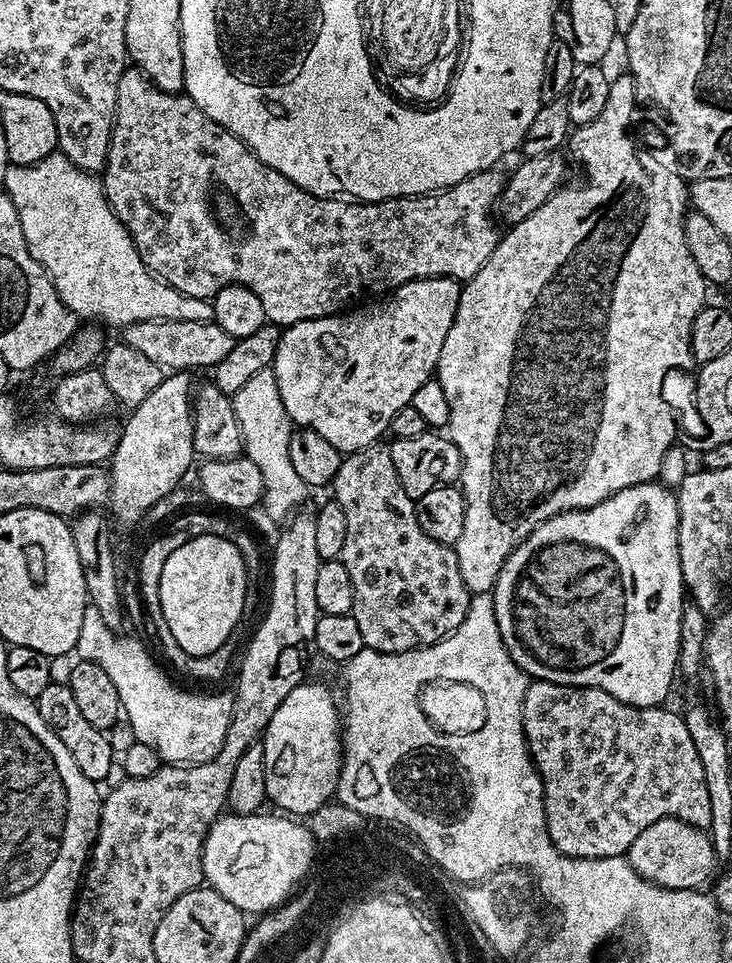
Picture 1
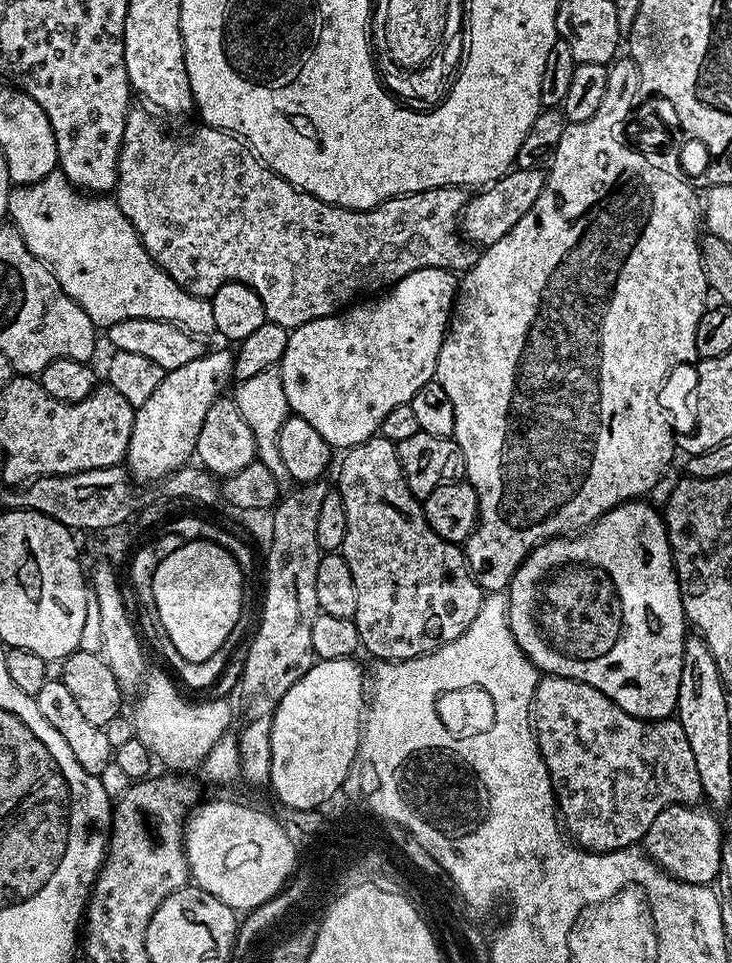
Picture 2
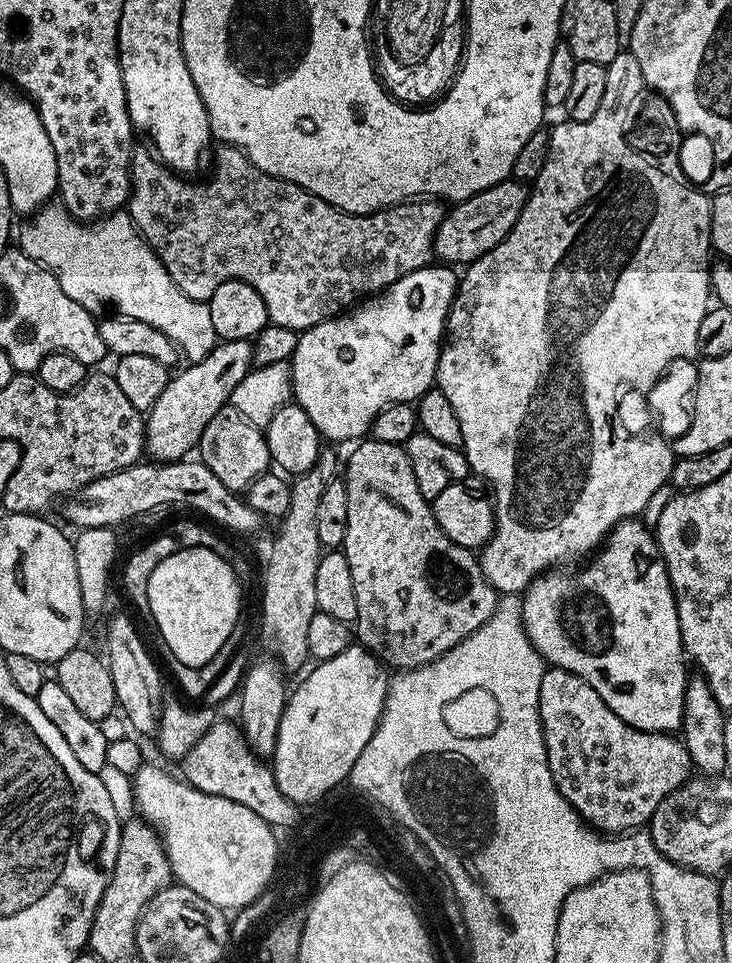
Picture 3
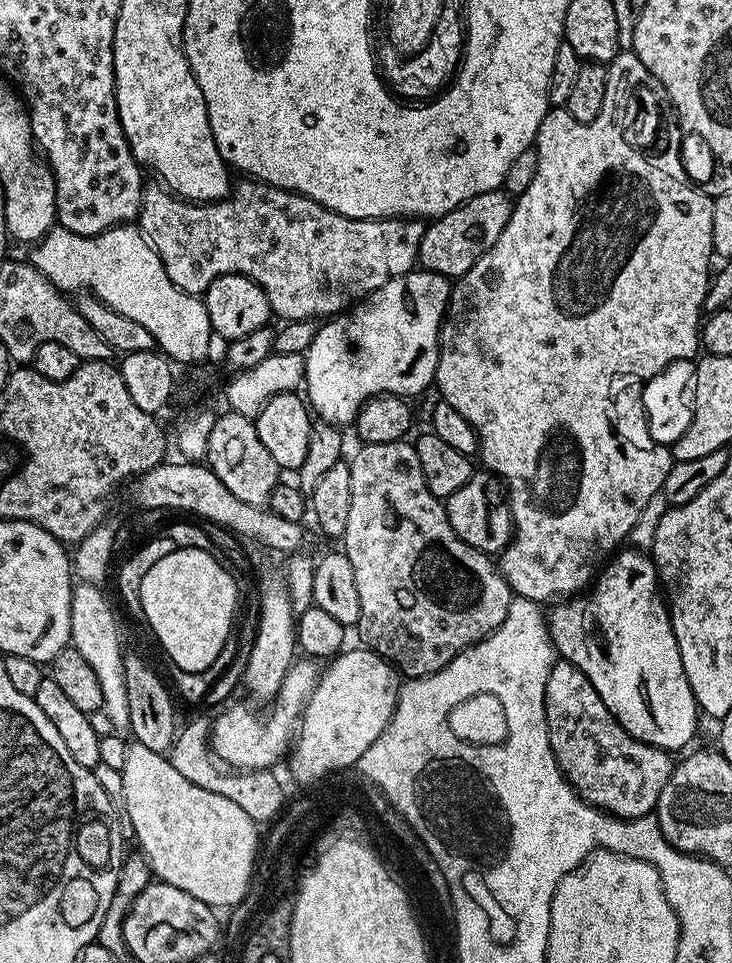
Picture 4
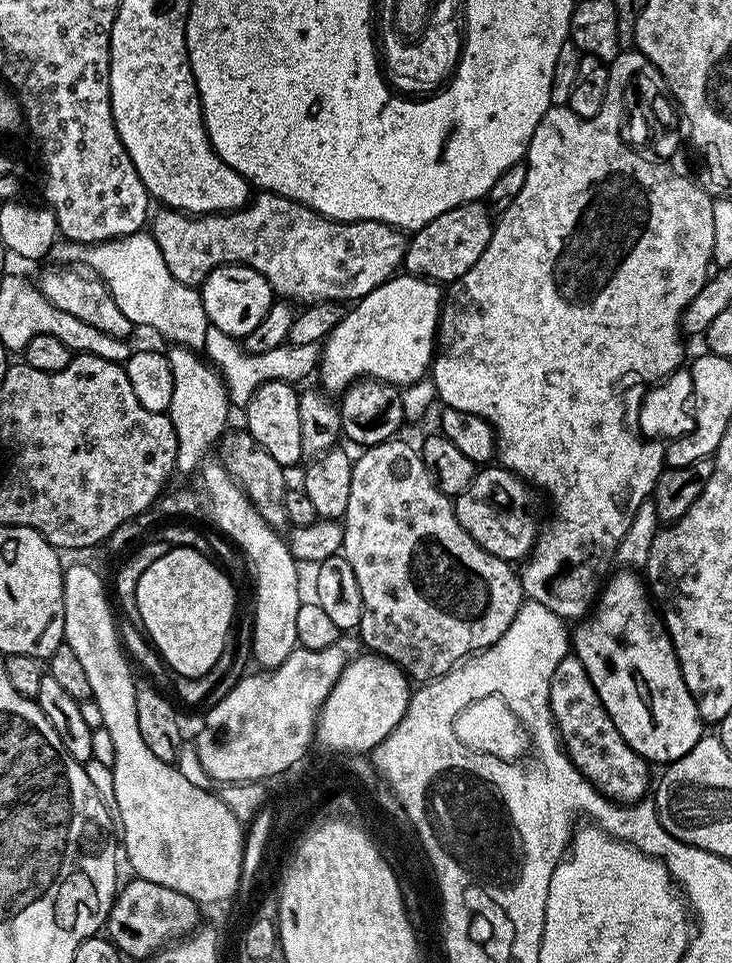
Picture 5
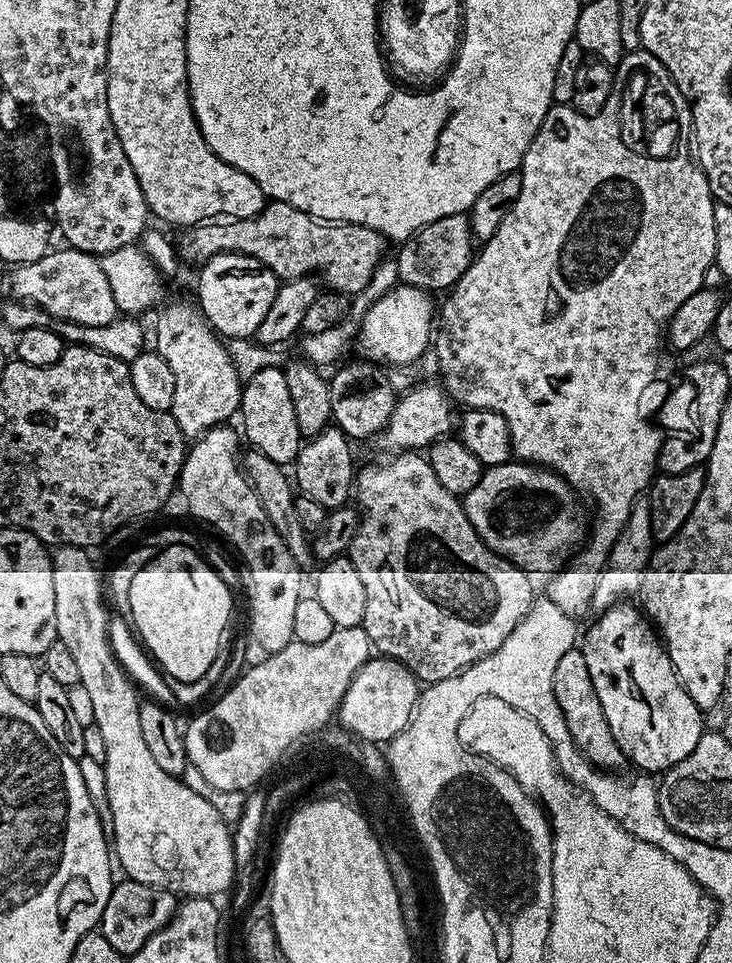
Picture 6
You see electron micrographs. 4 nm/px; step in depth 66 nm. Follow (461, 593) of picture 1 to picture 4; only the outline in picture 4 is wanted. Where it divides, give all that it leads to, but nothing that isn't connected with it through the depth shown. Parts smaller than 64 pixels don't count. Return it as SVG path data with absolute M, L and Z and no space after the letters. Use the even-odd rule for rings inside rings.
M407 439L360 446L356 452L356 457L350 460L348 469L350 470L350 518L346 521L346 530L342 537L342 543L344 543L342 551L344 555L350 558L350 566L354 566L354 582L358 585L359 643L370 651L377 652L383 660L387 660L393 668L399 670L405 677L434 674L438 670L442 670L442 666L446 666L446 662L455 658L463 648L477 644L479 640L485 640L494 629L502 626L514 595L512 587L506 582L506 578L500 573L499 567L494 563L493 557L489 553L480 552L474 546L462 542L462 538L458 538L458 534L454 534L454 526L450 526L450 520L441 497L430 494L418 462L418 454L415 447Z

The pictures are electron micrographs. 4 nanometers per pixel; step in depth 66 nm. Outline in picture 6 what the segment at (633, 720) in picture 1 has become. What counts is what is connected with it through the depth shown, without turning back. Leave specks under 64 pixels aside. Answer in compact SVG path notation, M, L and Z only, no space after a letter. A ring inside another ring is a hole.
M579 647L566 650L554 669L554 698L558 698L558 707L562 710L562 718L566 718L574 746L578 746L578 750L595 768L620 770L620 767L625 767L624 755L618 742L614 742L614 734L610 734L610 722L606 722L606 714L602 714L602 702L598 702L594 682L590 682L586 658Z

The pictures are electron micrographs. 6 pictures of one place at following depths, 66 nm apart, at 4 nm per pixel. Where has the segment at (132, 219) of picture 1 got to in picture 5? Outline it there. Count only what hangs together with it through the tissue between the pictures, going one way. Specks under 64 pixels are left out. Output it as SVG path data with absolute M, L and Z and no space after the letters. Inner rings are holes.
M263 190L257 191L244 207L237 208L235 212L189 214L177 212L174 208L165 207L161 207L159 211L160 213L157 216L155 213L151 217L150 235L154 238L154 242L158 242L158 250L162 250L162 258L166 258L166 266L170 266L170 274L174 274L174 278L178 278L178 282L199 286L204 283L204 280L213 270L221 268L224 264L245 264L254 270L258 270L258 274L262 274L262 278L266 278L266 282L270 282L272 291L277 297L283 298L288 302L301 300L301 305L304 306L326 303L328 301L355 302L366 294L370 294L370 290L374 290L379 284L384 284L397 275L398 269L403 265L404 255L408 249L409 242L409 237L401 229L391 228L388 224L374 222L373 220L332 220L329 216L318 214L313 208L307 208L304 204L299 204L285 196L279 196L273 192L265 192Z

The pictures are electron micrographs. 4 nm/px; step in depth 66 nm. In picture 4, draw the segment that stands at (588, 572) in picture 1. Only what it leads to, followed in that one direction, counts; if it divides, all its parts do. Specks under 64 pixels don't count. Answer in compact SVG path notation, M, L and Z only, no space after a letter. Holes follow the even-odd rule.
M625 550L617 551L615 555L607 561L609 564L606 565L605 568L603 565L603 567L599 569L594 583L587 591L571 598L561 599L549 607L552 609L547 609L546 623L548 625L548 636L552 640L552 647L556 649L559 659L569 660L574 666L578 666L578 670L582 670L582 674L586 674L586 678L590 678L590 682L594 686L594 690L598 690L598 694L602 698L606 710L610 710L612 717L614 717L629 734L636 740L646 742L655 748L662 748L665 752L672 754L675 753L675 748L686 747L687 744L691 742L692 735L696 732L696 716L698 717L696 699L690 690L690 682L686 682L686 670L682 670L682 654L678 654L678 642L674 638L672 619L668 616L668 605L665 597L662 595L662 589L656 574L656 564L652 561L651 555L645 554L643 551L624 551Z

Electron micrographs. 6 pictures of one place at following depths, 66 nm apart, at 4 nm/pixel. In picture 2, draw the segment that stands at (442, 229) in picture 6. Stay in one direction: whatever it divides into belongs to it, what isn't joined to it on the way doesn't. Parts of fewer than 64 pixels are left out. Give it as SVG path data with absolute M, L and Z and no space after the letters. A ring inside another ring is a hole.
M513 167L504 176L499 176L477 196L473 195L460 214L459 231L465 240L476 246L487 246L498 242L511 228L518 226L518 218L534 206L542 190L546 176L540 168Z

